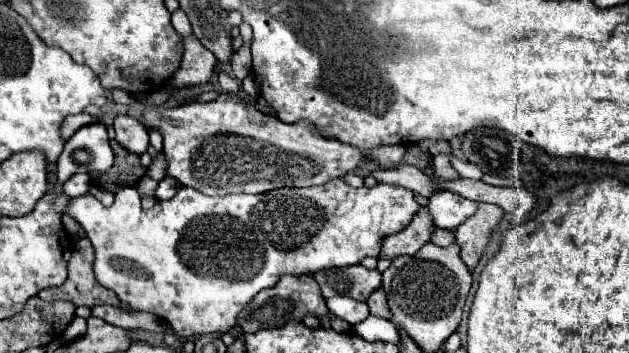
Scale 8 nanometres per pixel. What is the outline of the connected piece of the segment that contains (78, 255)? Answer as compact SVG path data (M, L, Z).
M82 237L72 251L70 267L68 267L68 279L60 287L48 287L38 293L44 301L56 301L64 299L74 305L84 307L96 307L96 305L120 305L118 295L100 285L94 277L94 247L88 237Z

